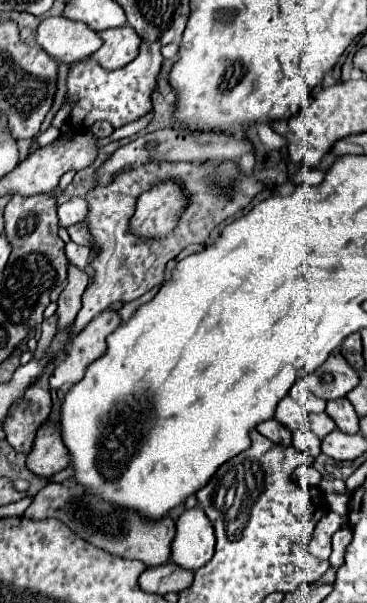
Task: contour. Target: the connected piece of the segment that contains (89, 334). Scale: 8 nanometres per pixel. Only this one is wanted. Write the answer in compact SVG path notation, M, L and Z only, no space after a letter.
M106 309L96 319L92 319L78 337L74 337L74 343L68 351L68 357L52 371L50 375L50 389L60 389L68 383L72 387L78 383L88 365L94 363L98 357L106 353L106 337L120 325L118 311Z

